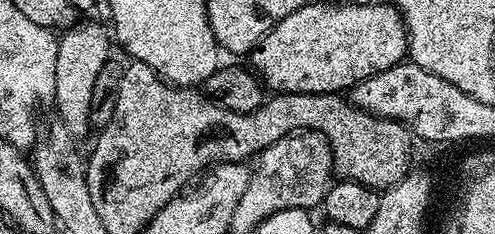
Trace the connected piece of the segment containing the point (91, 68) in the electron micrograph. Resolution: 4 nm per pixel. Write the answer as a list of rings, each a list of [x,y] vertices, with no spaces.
[[[77,22],[67,29],[59,37],[58,40],[58,66],[56,67],[56,77],[54,78],[54,86],[56,94],[54,97],[54,105],[56,104],[56,112],[59,123],[63,124],[73,137],[80,138],[84,131],[89,131],[88,123],[88,103],[90,102],[90,94],[94,90],[94,82],[98,79],[98,70],[102,70],[102,66],[110,59],[108,52],[108,36],[110,40],[110,32],[103,28],[100,24],[83,24]]]

